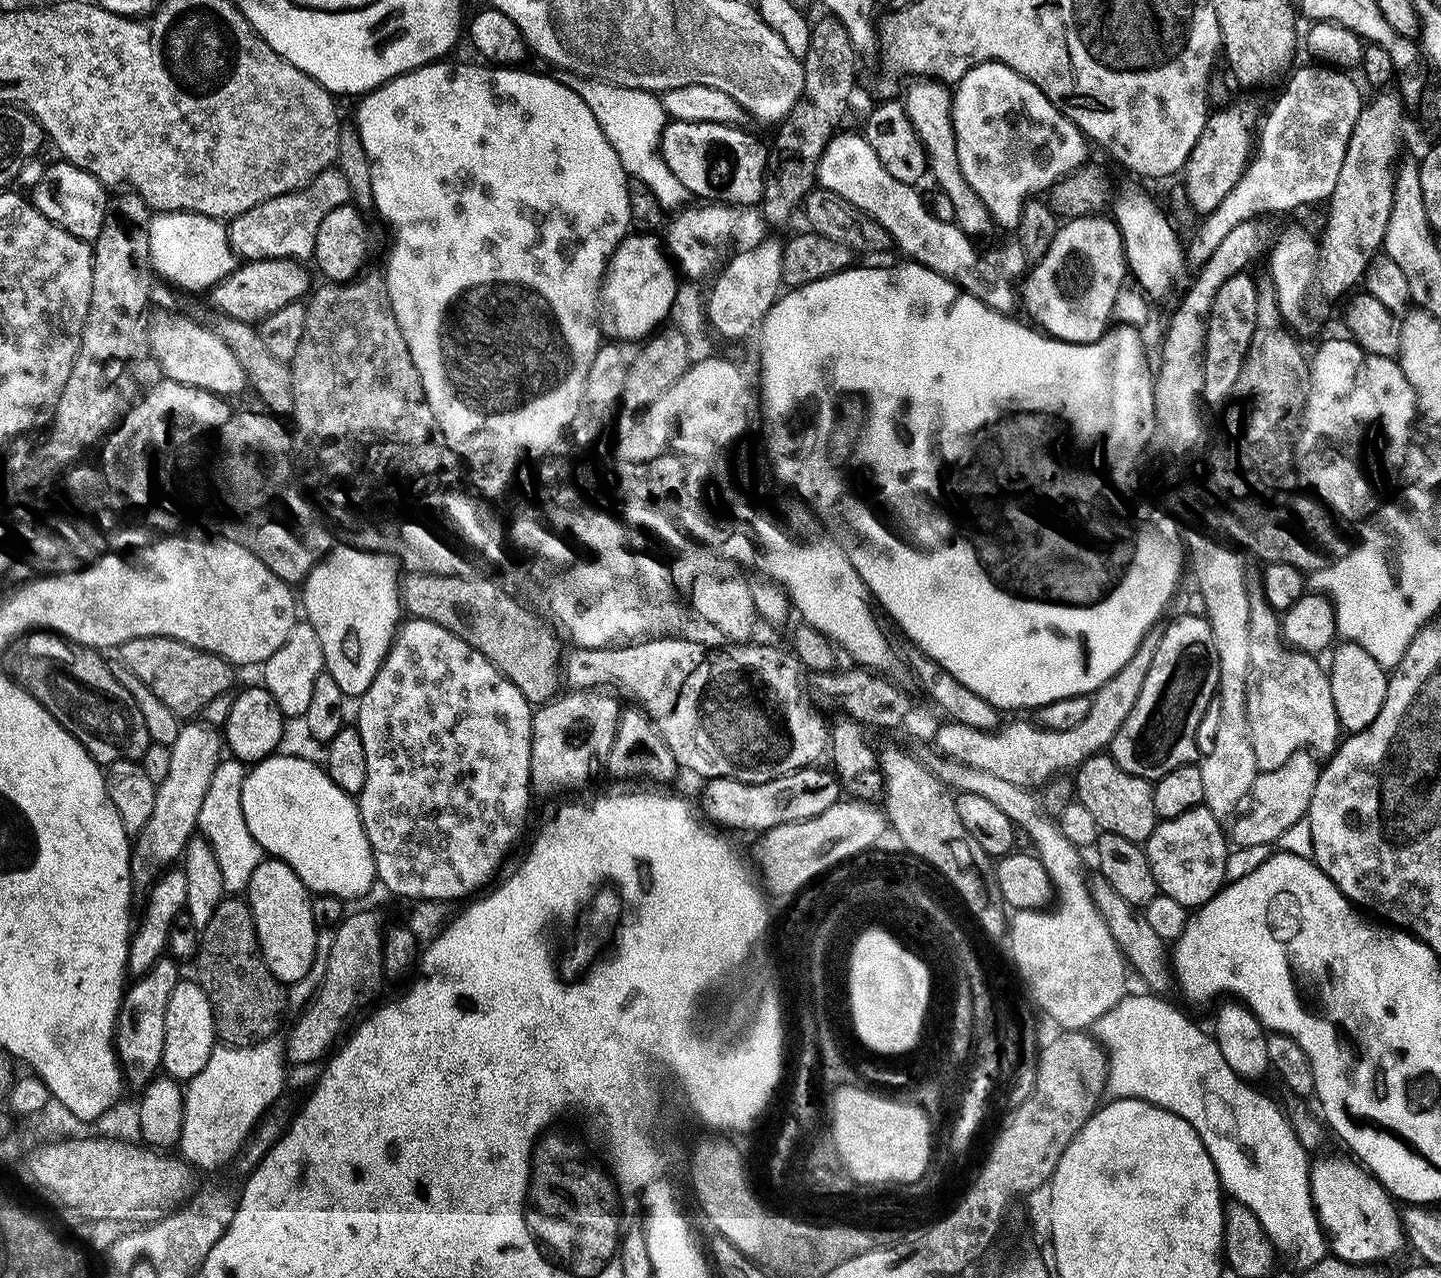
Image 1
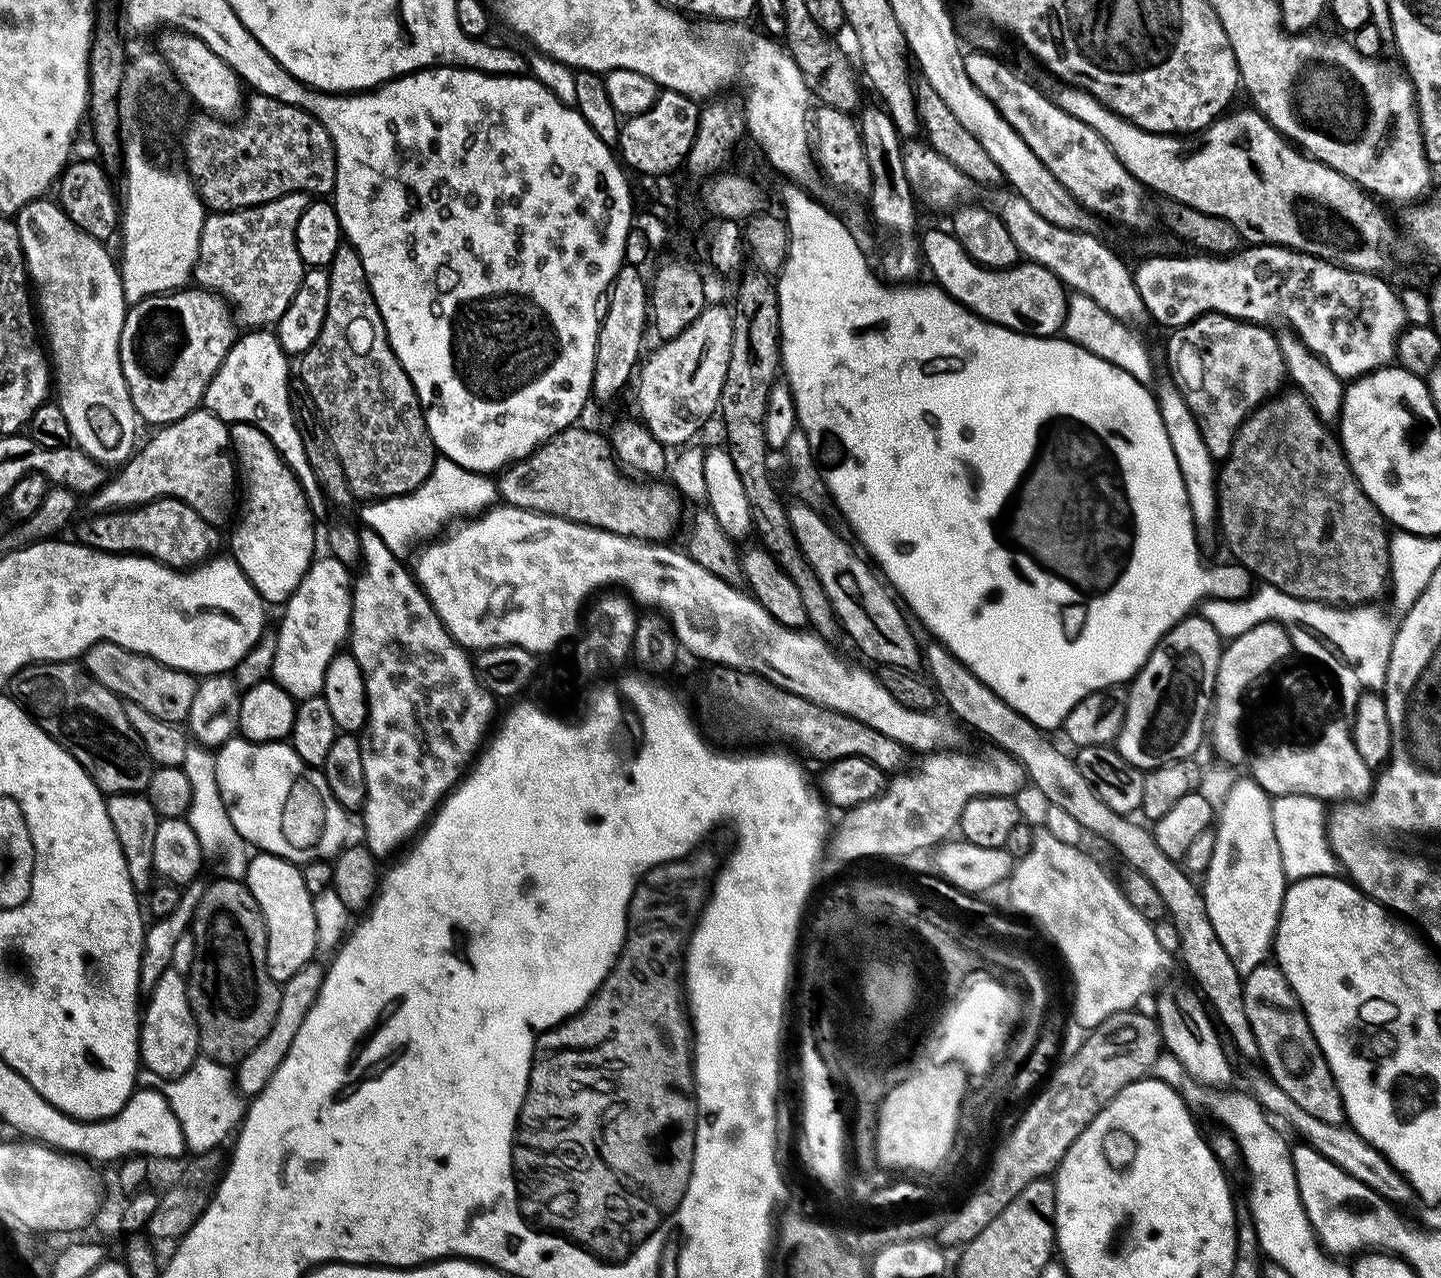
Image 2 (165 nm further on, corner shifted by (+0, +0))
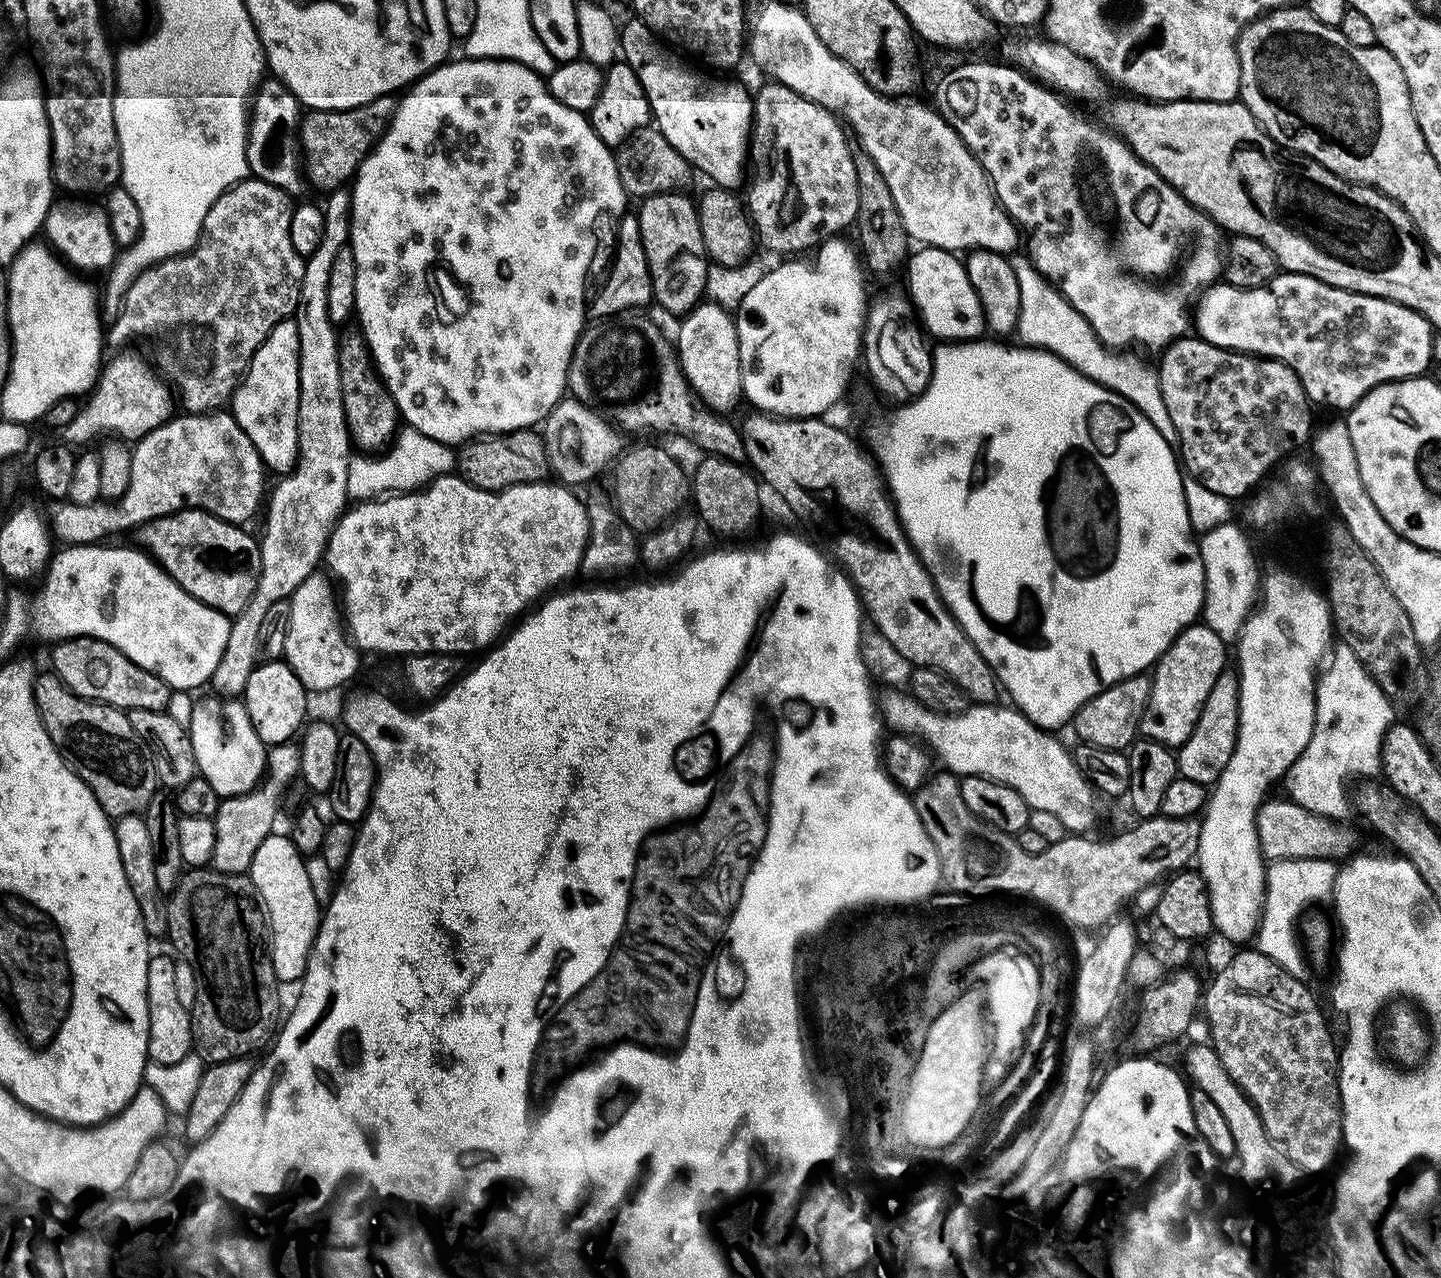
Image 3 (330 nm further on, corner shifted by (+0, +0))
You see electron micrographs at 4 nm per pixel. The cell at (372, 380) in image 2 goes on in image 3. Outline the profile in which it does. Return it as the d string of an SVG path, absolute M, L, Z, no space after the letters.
M353 330L345 336L343 333L338 341L338 366L342 374L342 402L348 423L348 435L357 449L383 449L398 432L398 413L394 398L384 387L380 373L372 363L372 353L368 351L368 343L364 341L363 335Z

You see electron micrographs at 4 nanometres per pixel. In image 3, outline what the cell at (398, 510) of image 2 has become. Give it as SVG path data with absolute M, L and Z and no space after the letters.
M401 427L390 447L379 455L356 454L349 459L346 474L349 501L376 500L381 494L399 494L415 490L437 476L451 473L456 466L456 457L457 453L449 445L426 438L413 428Z

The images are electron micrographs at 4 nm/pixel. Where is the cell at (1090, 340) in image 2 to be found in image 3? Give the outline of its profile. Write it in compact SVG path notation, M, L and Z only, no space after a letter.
M1031 263L1019 265L1020 281L1020 315L1018 317L1018 336L1025 345L1043 348L1045 352L1053 352L1086 378L1106 386L1112 392L1126 398L1166 438L1173 446L1179 445L1178 430L1174 430L1174 422L1170 422L1170 410L1166 410L1166 402L1162 402L1160 389L1160 373L1155 367L1143 368L1127 351L1107 348L1094 334L1090 322L1074 310L1074 306L1042 275L1041 269Z

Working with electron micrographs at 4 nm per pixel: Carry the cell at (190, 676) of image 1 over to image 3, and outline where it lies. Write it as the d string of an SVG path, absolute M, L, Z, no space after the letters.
M76 636L73 640L62 640L52 652L51 671L75 696L96 700L121 710L158 710L169 707L168 699L174 696L173 689L158 674L130 662L122 650L102 642L98 638Z

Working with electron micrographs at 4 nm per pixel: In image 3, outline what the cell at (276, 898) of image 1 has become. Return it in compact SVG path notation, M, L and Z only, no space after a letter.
M273 834L267 836L262 846L258 846L258 854L254 854L250 869L252 884L266 913L267 931L268 928L272 931L270 955L274 974L281 985L303 977L312 944L316 941L316 932L320 928L322 908L314 898L314 890L310 890L310 878L306 878L304 862L305 857L300 855L287 835Z

